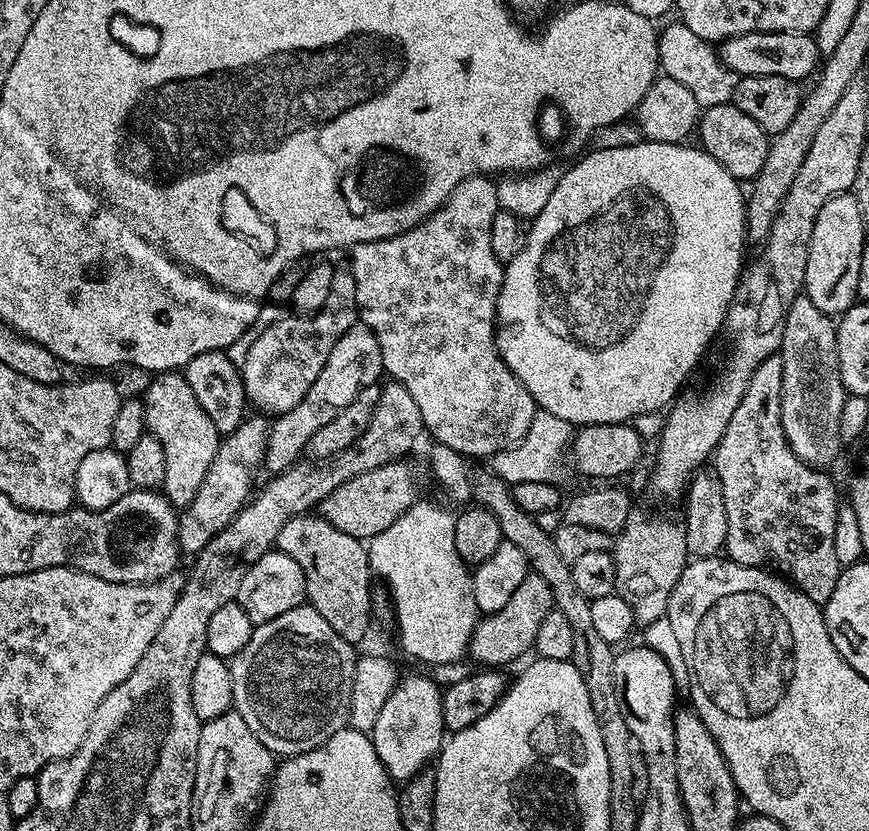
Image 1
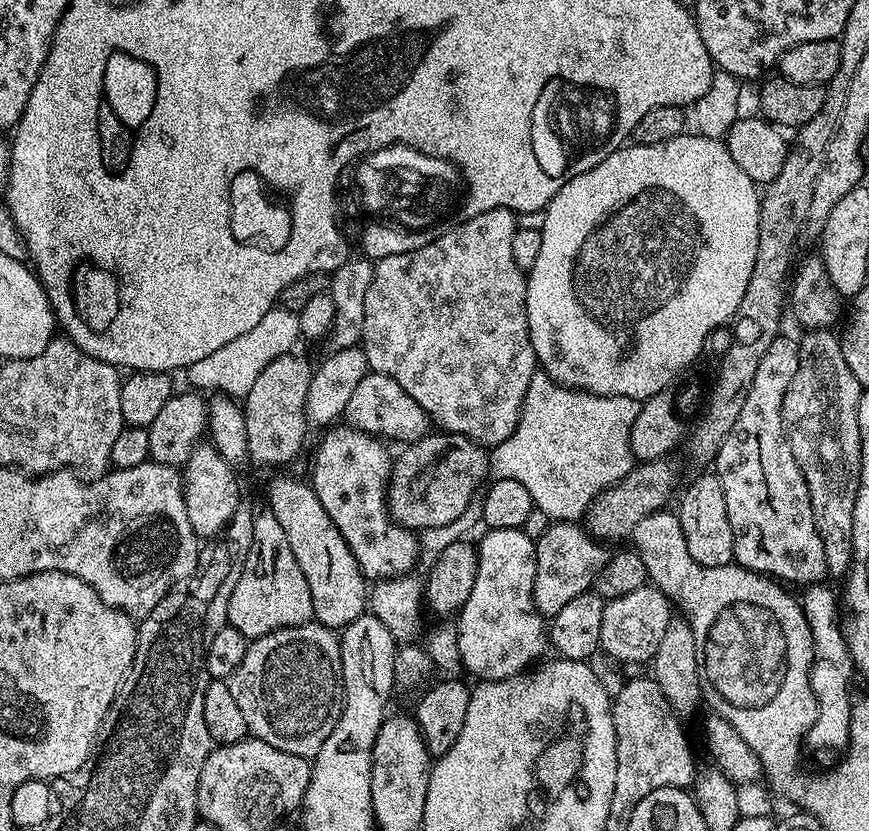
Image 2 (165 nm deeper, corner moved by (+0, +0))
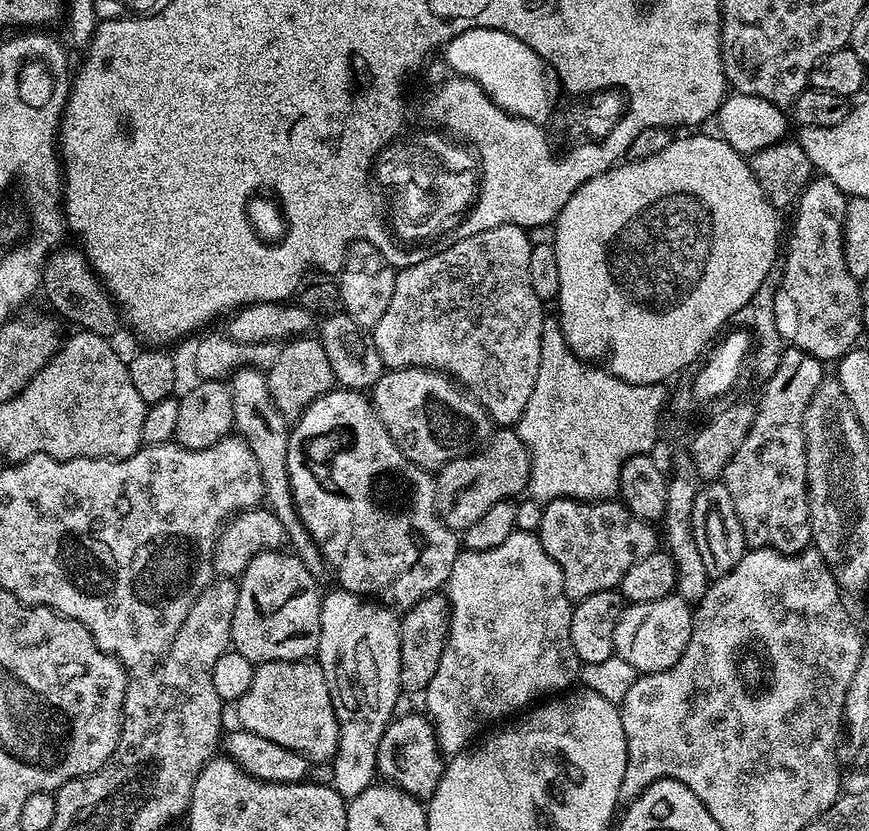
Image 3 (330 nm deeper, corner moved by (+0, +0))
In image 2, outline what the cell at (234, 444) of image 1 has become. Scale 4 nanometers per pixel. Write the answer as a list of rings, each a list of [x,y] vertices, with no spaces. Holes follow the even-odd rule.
[[[287,354],[273,358],[255,379],[250,392],[242,397],[244,422],[246,424],[246,446],[248,460],[253,464],[265,464],[272,468],[275,464],[288,464],[304,448],[310,425],[306,410],[306,394],[310,391],[313,365],[307,364],[297,354]]]

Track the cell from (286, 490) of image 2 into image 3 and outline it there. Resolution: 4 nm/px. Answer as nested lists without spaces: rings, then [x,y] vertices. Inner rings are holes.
[[[243,366],[231,373],[230,387],[232,390],[232,405],[234,418],[232,423],[240,439],[245,440],[258,458],[258,470],[262,473],[264,500],[267,507],[282,522],[284,534],[291,551],[310,570],[310,574],[317,578],[323,577],[326,565],[318,546],[310,538],[310,534],[300,521],[298,510],[294,506],[294,498],[290,490],[290,476],[286,466],[286,450],[288,449],[289,421],[280,413],[278,406],[274,406],[274,398],[270,398],[270,386],[267,375],[260,372],[256,366]]]

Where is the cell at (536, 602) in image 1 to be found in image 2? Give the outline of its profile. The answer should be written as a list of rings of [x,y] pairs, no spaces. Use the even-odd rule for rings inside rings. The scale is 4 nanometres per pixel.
[[[552,522],[549,523],[546,534],[536,541],[536,569],[534,570],[534,594],[532,603],[535,611],[545,618],[551,618],[566,606],[566,602],[572,601],[578,594],[589,591],[595,585],[596,574],[604,568],[609,558],[609,553],[604,552],[605,545],[597,542],[588,535],[587,531],[576,522]]]

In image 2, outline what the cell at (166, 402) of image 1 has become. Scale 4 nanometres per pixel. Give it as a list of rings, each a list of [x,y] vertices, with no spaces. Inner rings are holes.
[[[211,443],[197,444],[194,454],[190,454],[188,463],[182,469],[184,481],[184,501],[186,502],[186,518],[190,518],[190,526],[201,541],[207,542],[219,536],[234,518],[237,508],[241,507],[240,484],[236,481],[234,468],[222,458]]]

